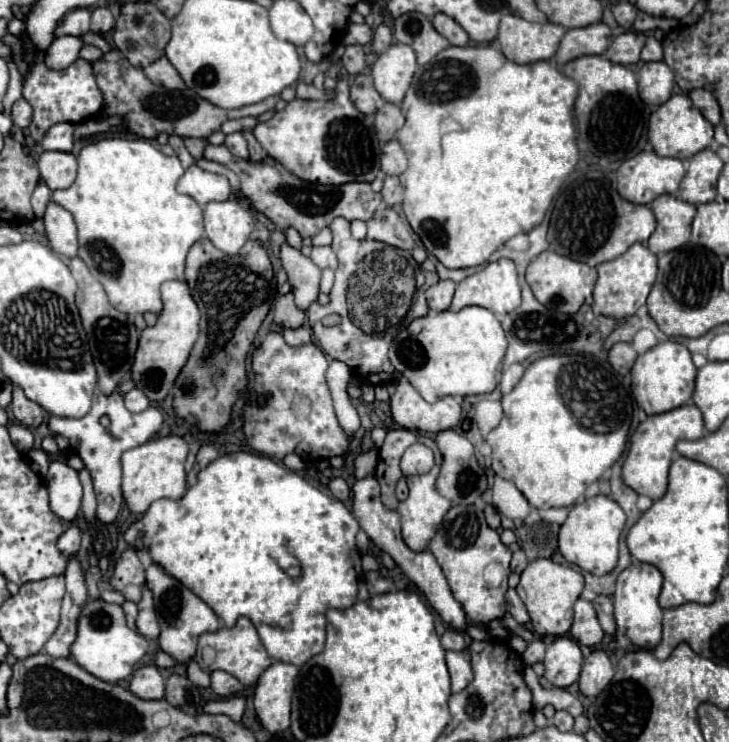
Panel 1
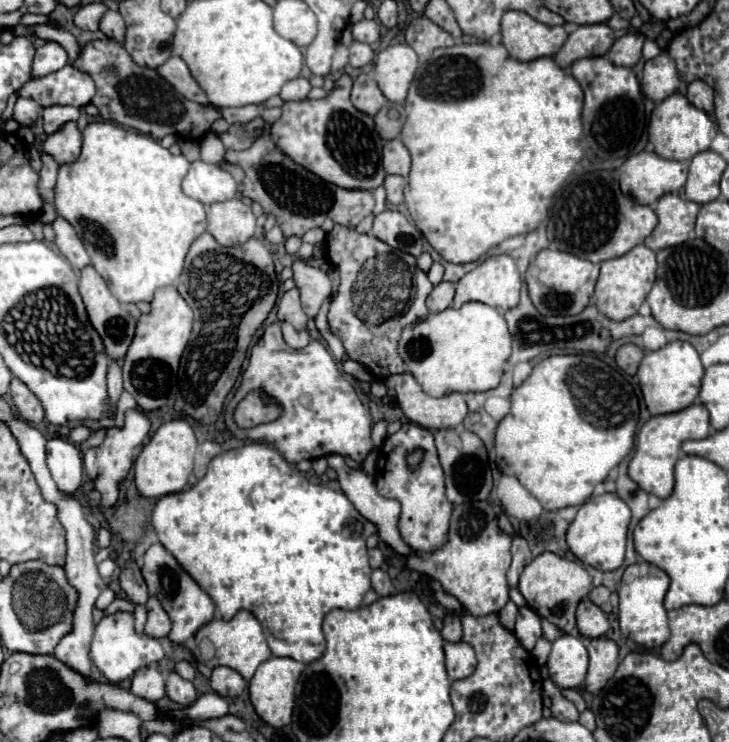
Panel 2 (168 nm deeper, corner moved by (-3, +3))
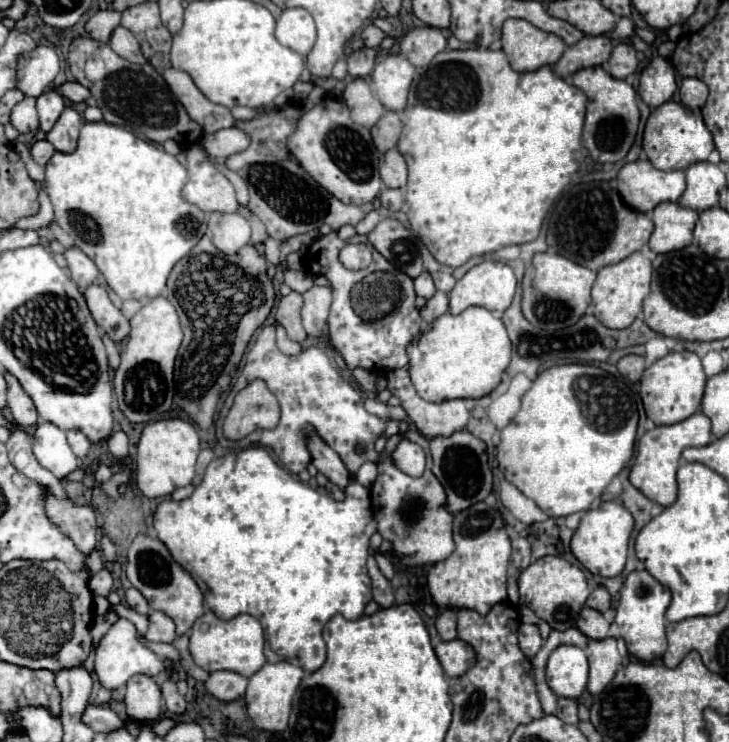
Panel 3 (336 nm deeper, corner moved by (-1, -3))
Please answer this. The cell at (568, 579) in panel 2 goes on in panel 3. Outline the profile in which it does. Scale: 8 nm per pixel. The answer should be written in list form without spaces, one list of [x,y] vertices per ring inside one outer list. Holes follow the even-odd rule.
[[[546,555],[534,561],[528,569],[524,569],[520,573],[518,587],[520,587],[520,603],[528,605],[540,619],[544,619],[552,629],[558,631],[576,627],[580,609],[584,607],[584,601],[590,595],[585,571],[578,565],[568,563],[562,557],[552,555]]]

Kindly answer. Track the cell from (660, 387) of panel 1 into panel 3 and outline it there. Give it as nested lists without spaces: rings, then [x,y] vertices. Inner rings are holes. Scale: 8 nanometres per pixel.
[[[692,351],[682,353],[668,353],[666,357],[652,363],[640,381],[640,397],[644,403],[646,415],[656,425],[672,425],[688,419],[690,415],[700,411],[700,401],[706,387],[706,373],[702,369],[700,357]]]

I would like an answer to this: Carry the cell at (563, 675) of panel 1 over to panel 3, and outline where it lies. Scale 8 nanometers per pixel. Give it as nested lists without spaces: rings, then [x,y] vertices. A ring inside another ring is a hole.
[[[574,645],[556,647],[548,659],[546,681],[558,697],[578,699],[588,681],[588,661],[584,649]]]

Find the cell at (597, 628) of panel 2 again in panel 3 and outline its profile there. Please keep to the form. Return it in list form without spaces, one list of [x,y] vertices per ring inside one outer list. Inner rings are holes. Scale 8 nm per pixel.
[[[590,607],[582,609],[576,625],[590,639],[604,639],[610,633],[610,623],[604,619],[604,615],[596,609],[590,609]]]

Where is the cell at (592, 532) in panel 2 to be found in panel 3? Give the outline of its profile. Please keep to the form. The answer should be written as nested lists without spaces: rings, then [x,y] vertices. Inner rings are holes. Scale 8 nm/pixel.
[[[618,501],[600,503],[600,507],[586,511],[586,515],[582,517],[580,527],[572,537],[572,545],[570,545],[572,553],[592,575],[616,577],[622,573],[626,565],[626,553],[628,553],[628,541],[632,529],[634,529],[632,513],[622,503]]]

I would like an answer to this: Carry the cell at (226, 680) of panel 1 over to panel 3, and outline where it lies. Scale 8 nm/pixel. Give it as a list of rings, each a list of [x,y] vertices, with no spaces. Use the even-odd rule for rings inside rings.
[[[216,671],[210,673],[206,681],[206,689],[220,701],[234,701],[244,695],[248,679],[234,671]]]

